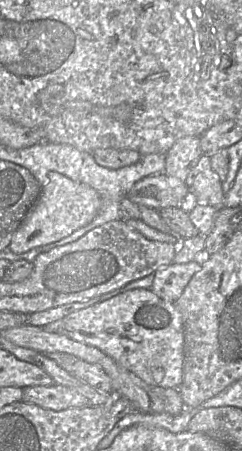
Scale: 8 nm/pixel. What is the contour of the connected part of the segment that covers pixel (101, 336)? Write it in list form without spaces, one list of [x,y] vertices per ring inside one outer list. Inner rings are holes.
[[[133,289],[49,323],[46,331],[93,346],[110,356],[145,383],[177,388],[183,380],[184,333],[174,303],[162,300],[151,289]]]

